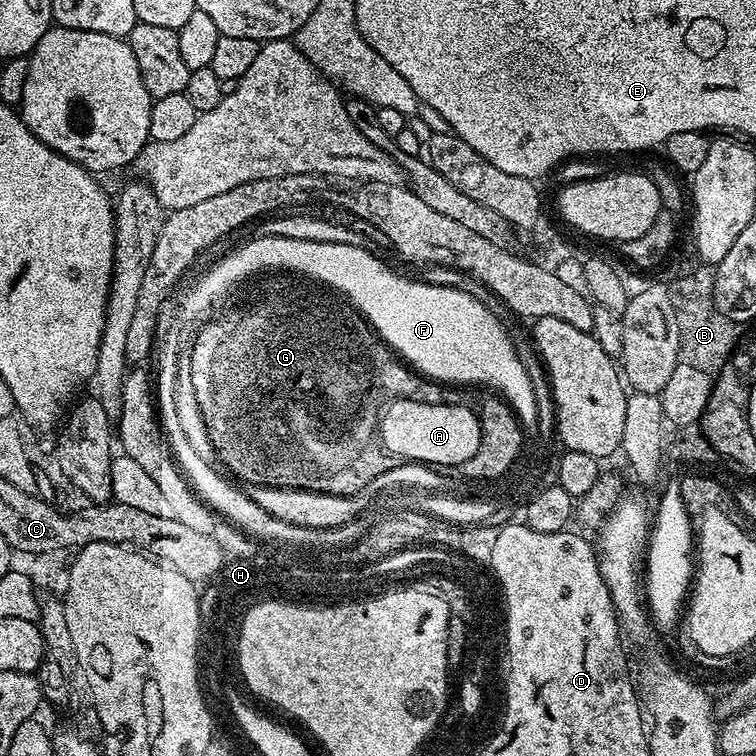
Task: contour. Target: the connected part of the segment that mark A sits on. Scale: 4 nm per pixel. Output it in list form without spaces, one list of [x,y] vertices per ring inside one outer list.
[[[394,402],[384,409],[380,417],[378,439],[386,452],[392,452],[404,462],[419,462],[429,466],[443,466],[448,460],[464,460],[464,456],[472,456],[472,448],[479,448],[476,444],[476,420],[464,408],[453,410],[425,410],[424,404],[404,404]]]

